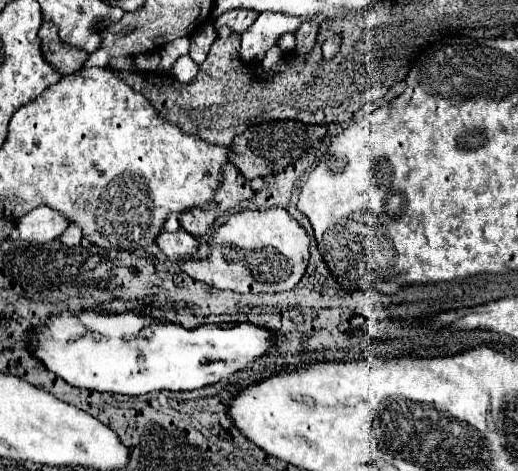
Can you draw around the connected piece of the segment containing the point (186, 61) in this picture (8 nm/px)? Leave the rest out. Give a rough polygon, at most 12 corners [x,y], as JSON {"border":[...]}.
{"border":[[189,55],[173,65],[177,81],[189,83],[197,75],[197,63]]}

